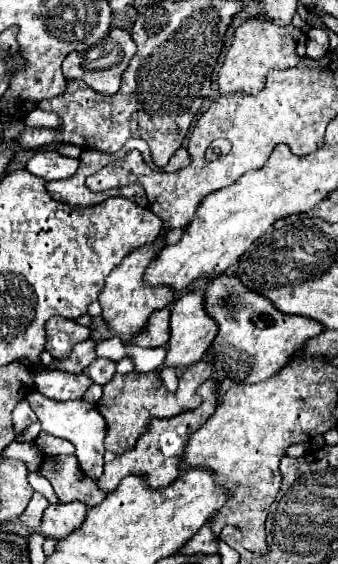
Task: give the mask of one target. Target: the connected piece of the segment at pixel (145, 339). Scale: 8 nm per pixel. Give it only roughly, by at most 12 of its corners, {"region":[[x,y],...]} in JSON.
{"region":[[169,308],[153,312],[131,344],[159,348],[169,340]]}

